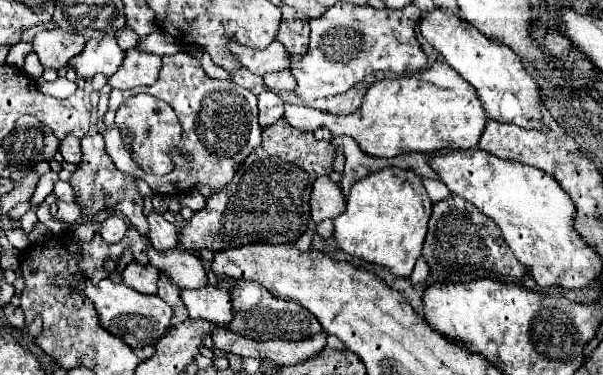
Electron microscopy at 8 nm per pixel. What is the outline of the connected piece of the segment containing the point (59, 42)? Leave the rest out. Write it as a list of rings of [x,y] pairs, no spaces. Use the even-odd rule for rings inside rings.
[[[60,29],[52,31],[40,31],[32,47],[38,53],[44,67],[50,69],[62,69],[74,55],[78,55],[86,45],[86,39],[76,33],[66,33]]]

